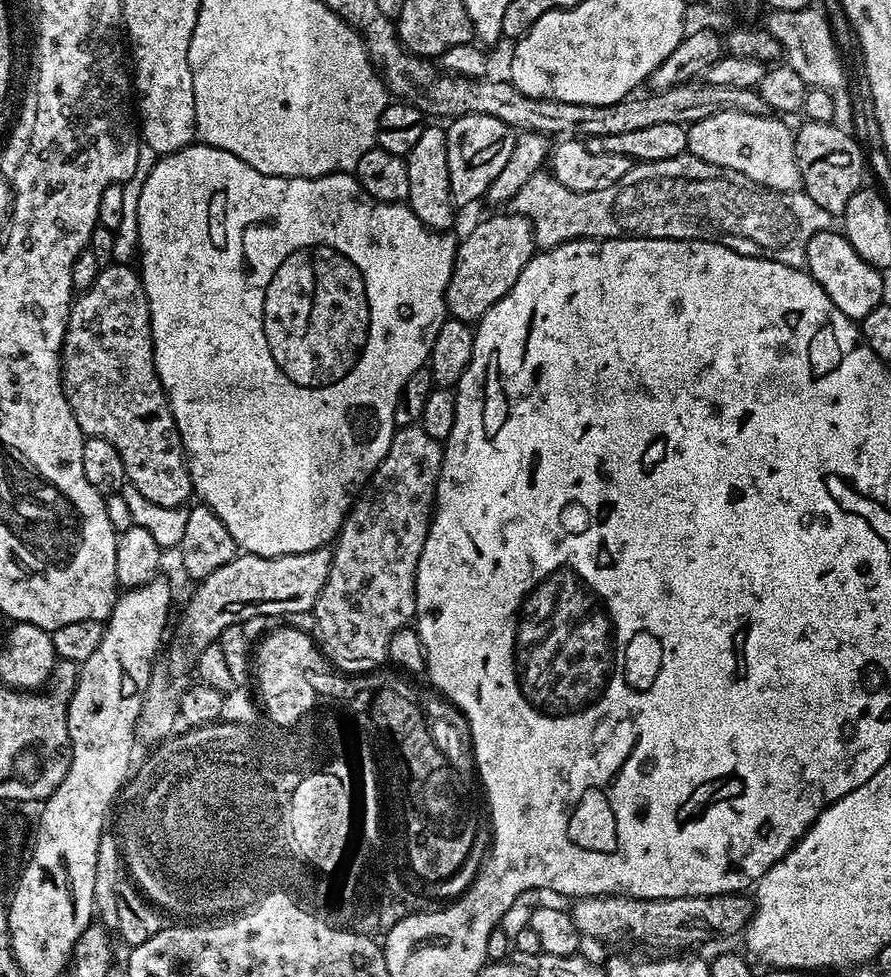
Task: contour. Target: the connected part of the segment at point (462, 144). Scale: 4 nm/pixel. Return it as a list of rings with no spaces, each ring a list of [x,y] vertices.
[[[475,112],[469,116],[457,116],[447,125],[448,141],[446,158],[450,162],[450,190],[457,205],[472,204],[487,193],[490,182],[498,178],[502,166],[514,150],[517,133],[502,118],[485,112]]]

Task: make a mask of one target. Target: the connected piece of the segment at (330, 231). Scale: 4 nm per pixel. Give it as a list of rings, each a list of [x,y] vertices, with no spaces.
[[[193,142],[188,147],[161,155],[156,165],[150,170],[146,182],[142,186],[142,194],[138,198],[138,271],[140,280],[146,290],[150,322],[152,323],[152,353],[156,363],[156,373],[162,382],[164,392],[168,395],[168,405],[172,411],[174,422],[178,426],[180,441],[184,447],[184,458],[188,466],[188,477],[192,479],[192,491],[218,518],[222,518],[222,526],[230,530],[230,538],[234,538],[237,549],[243,550],[249,556],[285,556],[299,552],[312,552],[315,548],[325,547],[339,533],[344,517],[354,503],[354,490],[367,481],[376,464],[382,462],[384,450],[390,446],[394,425],[392,422],[392,402],[398,398],[398,390],[406,386],[406,378],[414,374],[414,370],[425,367],[428,355],[434,346],[434,338],[438,338],[438,330],[442,330],[446,319],[444,295],[450,282],[452,267],[456,261],[457,237],[448,236],[447,231],[433,230],[426,227],[412,213],[411,208],[403,203],[384,203],[368,195],[361,188],[355,175],[346,172],[331,172],[328,176],[311,176],[310,178],[290,178],[289,176],[267,176],[254,166],[242,162],[234,154],[226,150],[218,150],[209,144]]]

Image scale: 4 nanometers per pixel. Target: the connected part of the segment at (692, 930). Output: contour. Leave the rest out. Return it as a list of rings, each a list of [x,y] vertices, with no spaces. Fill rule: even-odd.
[[[745,893],[682,896],[672,899],[634,899],[626,896],[581,897],[571,907],[573,925],[581,937],[592,940],[620,940],[629,936],[644,944],[676,944],[703,932],[721,932],[724,936],[743,933],[752,922],[755,901]]]

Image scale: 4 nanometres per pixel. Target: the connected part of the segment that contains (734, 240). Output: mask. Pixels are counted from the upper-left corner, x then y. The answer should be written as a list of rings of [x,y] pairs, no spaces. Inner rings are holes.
[[[685,154],[678,158],[659,160],[653,164],[647,162],[637,163],[618,182],[614,182],[612,188],[608,188],[610,194],[618,194],[618,200],[610,198],[606,202],[614,202],[610,206],[616,207],[616,218],[618,226],[604,226],[604,222],[596,222],[596,195],[586,192],[586,204],[578,198],[578,220],[576,224],[566,224],[562,218],[566,210],[564,206],[570,206],[570,200],[574,200],[574,190],[570,186],[564,186],[553,178],[551,171],[541,170],[533,174],[530,182],[526,182],[526,200],[532,202],[532,210],[536,210],[536,216],[540,210],[546,210],[546,218],[532,224],[537,249],[547,250],[557,248],[558,242],[554,240],[537,240],[538,238],[570,238],[572,240],[618,240],[627,238],[629,240],[708,240],[713,246],[729,248],[734,250],[738,256],[760,256],[762,259],[782,266],[790,266],[794,270],[800,270],[807,265],[806,246],[810,246],[810,238],[819,232],[827,232],[833,227],[833,213],[822,210],[810,194],[802,190],[794,192],[783,192],[766,187],[765,184],[754,182],[746,178],[746,174],[738,174],[738,170],[730,170],[722,166],[714,166],[705,160],[699,160],[697,156]],[[550,214],[556,214],[556,224],[550,222]]]

